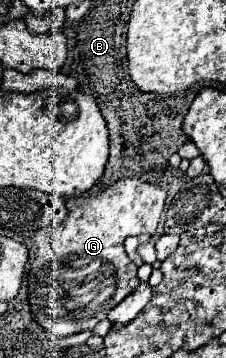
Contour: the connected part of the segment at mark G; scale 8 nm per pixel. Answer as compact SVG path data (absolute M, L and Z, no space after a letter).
M120 179L100 193L68 199L68 217L62 223L46 225L34 237L36 253L28 273L28 301L32 305L34 319L56 337L68 337L86 329L94 329L102 319L106 319L108 311L116 307L126 295L130 295L140 283L136 277L138 265L128 259L124 251L124 239L128 235L152 235L158 227L164 201L166 191L162 187L138 179Z

